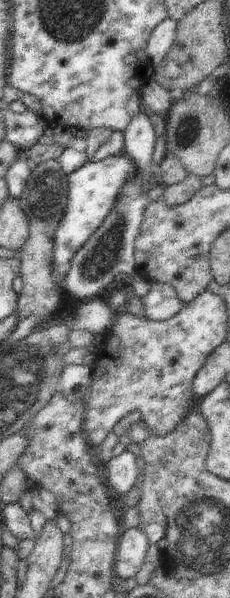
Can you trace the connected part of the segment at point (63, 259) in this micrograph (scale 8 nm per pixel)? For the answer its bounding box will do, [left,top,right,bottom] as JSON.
[54,154,139,277]

